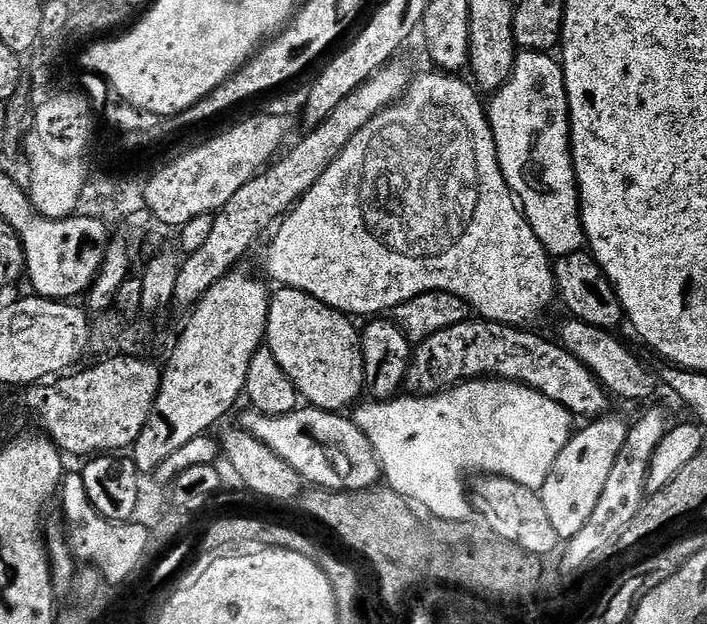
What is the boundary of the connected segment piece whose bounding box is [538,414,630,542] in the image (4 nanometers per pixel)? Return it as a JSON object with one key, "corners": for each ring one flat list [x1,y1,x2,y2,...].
{"corners":[[605,414,593,419,585,423,588,425,581,432,579,429,568,437,568,444,562,450,562,454,558,454,546,482,538,490,542,498,542,506,546,508,546,515,554,525,554,530,558,530,561,541,571,540,574,534,578,534,578,530,582,530,582,526,586,526,586,522,590,522,590,514,594,514,594,506,598,506,598,498,602,498,602,490,606,487,608,475,614,466,614,458,618,458,618,450,622,450,622,442,626,442,626,434,630,427,629,421,612,415]]}

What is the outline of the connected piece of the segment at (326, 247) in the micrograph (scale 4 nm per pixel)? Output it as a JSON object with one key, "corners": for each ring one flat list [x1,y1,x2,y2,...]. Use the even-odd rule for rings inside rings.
{"corners":[[439,70,431,71,417,80,415,77,410,91,403,99,384,112,379,112,360,130,344,147,342,154,334,158,326,174,322,174,322,178,318,178,318,182,310,186,308,193,296,201,292,211,279,221,275,229,276,237,269,242,268,253,264,256,264,268,269,276,267,279,276,286,302,290,318,298,318,302,353,317,372,318,377,314,387,313,384,312,387,308,388,311,395,310,399,304,418,294,445,292,462,298,462,302,466,302,479,319,493,320,499,324,513,324,515,328,536,326,536,323,547,314,552,300,554,304,558,296,553,261,542,246,542,242,538,242,534,230,530,230,530,222,524,217,516,197,508,189,508,183,498,162,492,128,488,125,488,113,482,100,480,104,479,98,476,97,477,89,467,79,460,80,464,78,459,75]]}

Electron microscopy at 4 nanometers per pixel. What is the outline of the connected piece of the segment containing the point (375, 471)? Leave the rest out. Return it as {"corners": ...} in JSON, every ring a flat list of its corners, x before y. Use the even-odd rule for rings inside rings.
{"corners":[[298,406,293,412,277,416,247,411,241,414,238,428,268,446,283,462,288,462,309,485,329,492,365,492,367,488,377,487,381,483,382,473,374,446,370,446,370,438,358,430,355,419,348,417,347,420,347,415,311,406]]}

